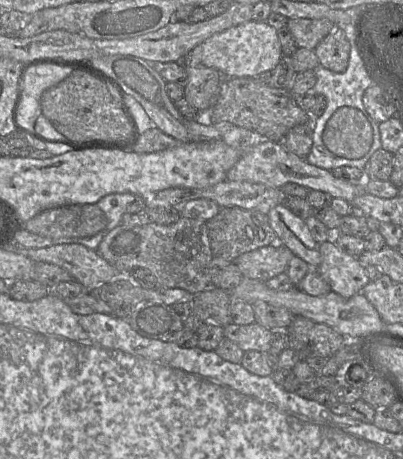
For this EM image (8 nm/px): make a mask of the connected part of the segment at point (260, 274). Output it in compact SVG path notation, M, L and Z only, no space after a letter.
M276 242L250 252L234 260L245 278L267 280L284 273L294 254L285 246Z

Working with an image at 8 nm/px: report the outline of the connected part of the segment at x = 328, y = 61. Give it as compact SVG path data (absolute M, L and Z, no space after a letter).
M335 28L314 49L319 65L335 72L346 69L350 53L350 28Z

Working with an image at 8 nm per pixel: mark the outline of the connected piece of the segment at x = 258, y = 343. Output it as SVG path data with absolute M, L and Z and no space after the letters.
M229 323L223 328L224 337L234 342L244 352L254 350L266 353L272 345L272 332L258 323L237 325Z

